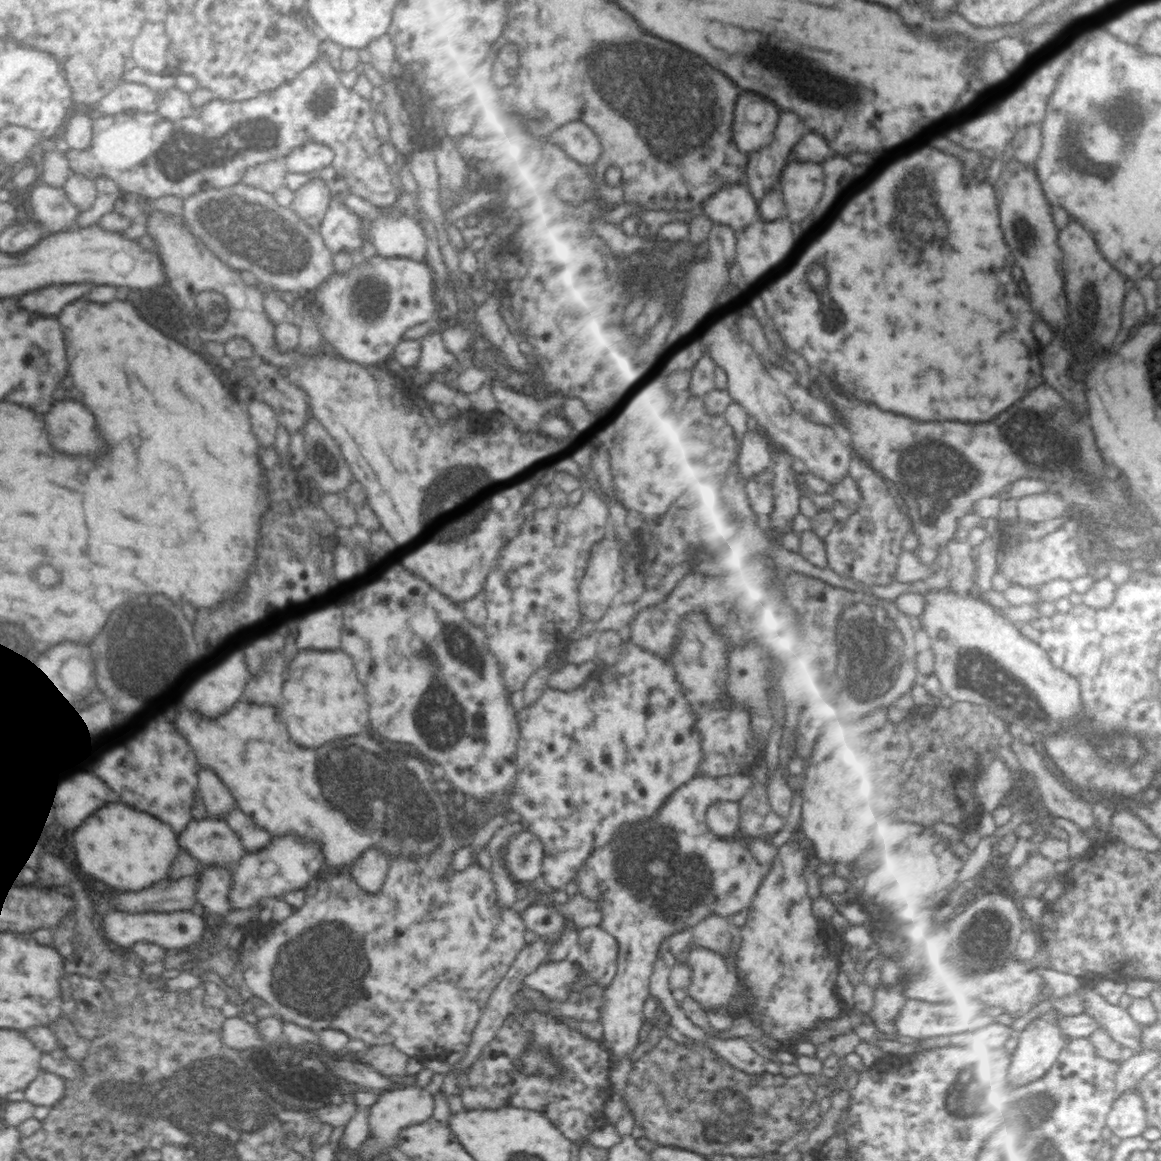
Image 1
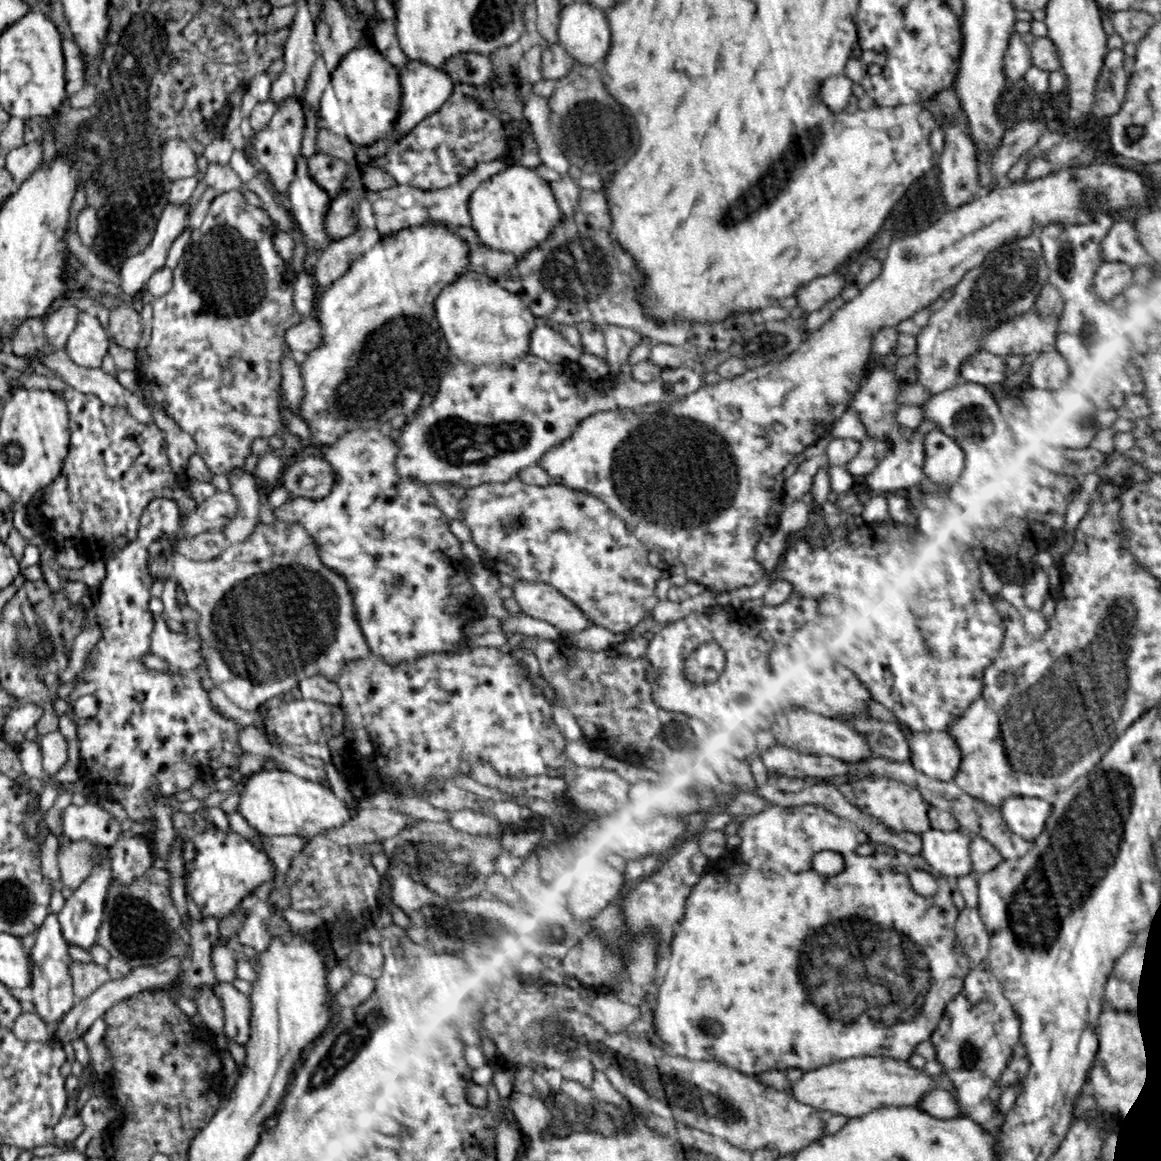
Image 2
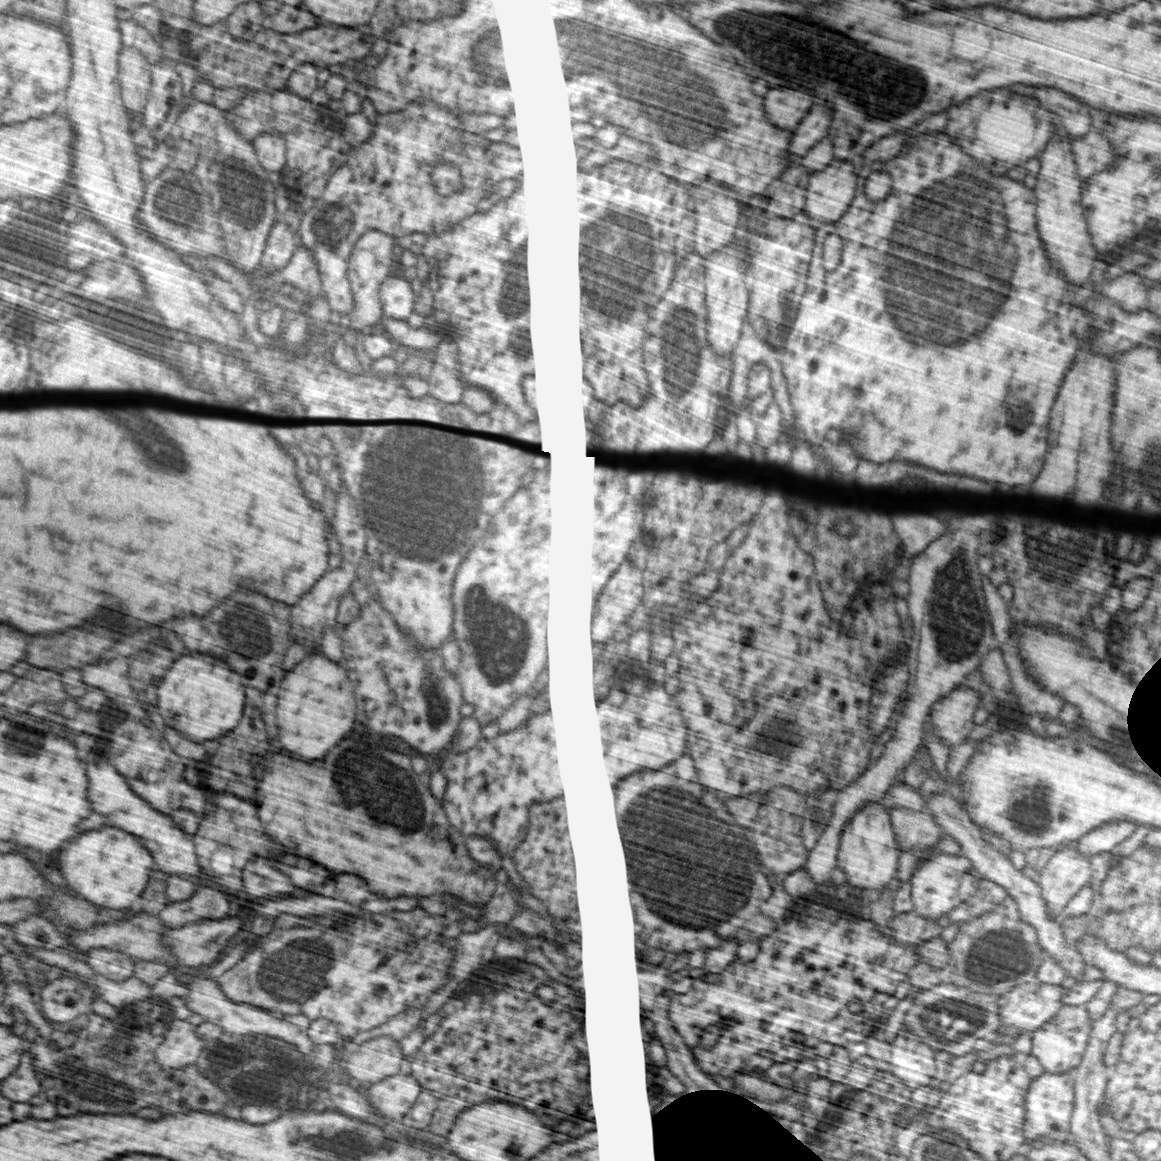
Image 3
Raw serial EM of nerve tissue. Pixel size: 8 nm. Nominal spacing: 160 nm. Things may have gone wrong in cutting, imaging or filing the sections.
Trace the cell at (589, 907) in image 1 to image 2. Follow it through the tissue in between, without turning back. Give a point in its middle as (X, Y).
(240, 529)

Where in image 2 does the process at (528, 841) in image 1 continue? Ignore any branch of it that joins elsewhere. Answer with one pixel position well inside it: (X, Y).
(319, 468)

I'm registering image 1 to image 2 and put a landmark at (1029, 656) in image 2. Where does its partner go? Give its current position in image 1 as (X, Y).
(598, 131)

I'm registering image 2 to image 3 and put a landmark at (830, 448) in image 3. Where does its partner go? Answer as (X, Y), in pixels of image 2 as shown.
(719, 842)

